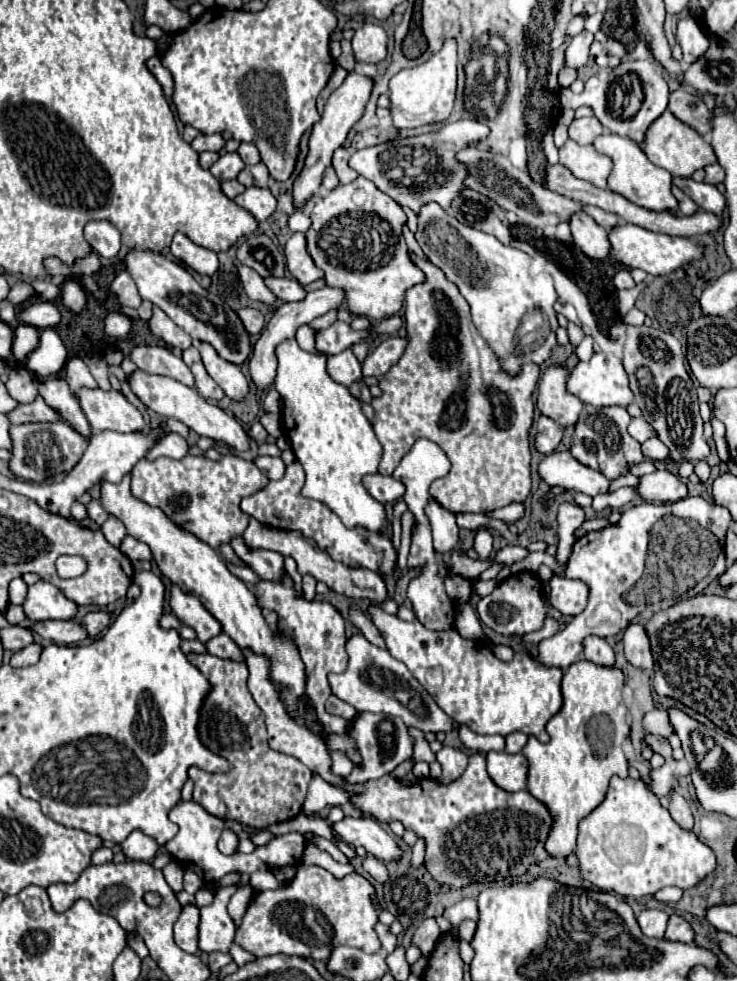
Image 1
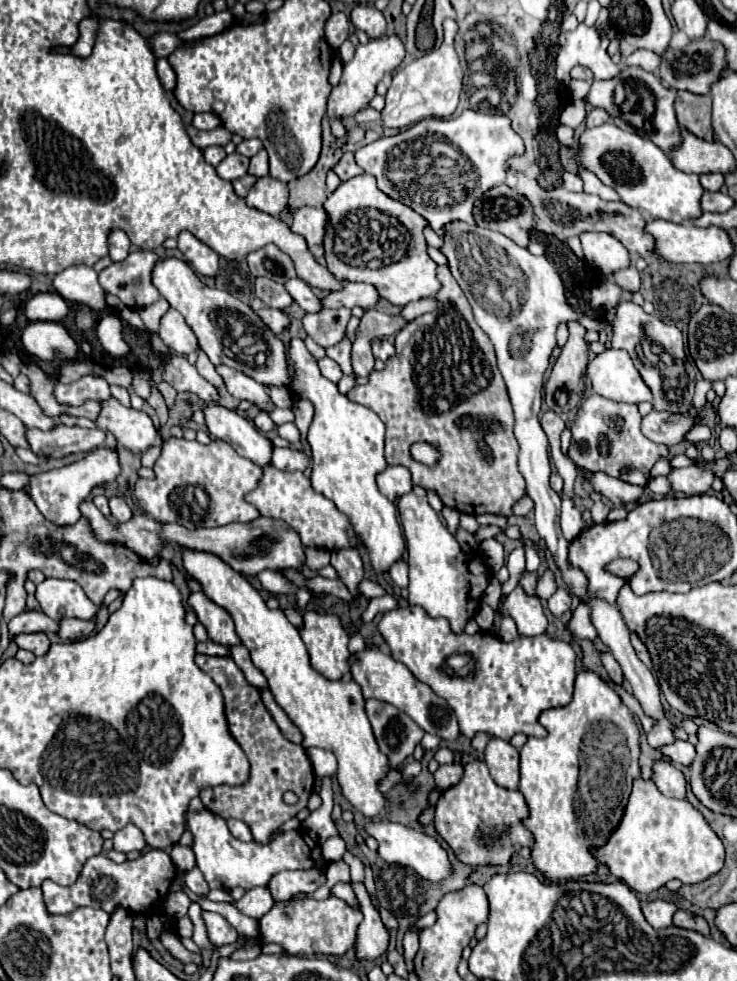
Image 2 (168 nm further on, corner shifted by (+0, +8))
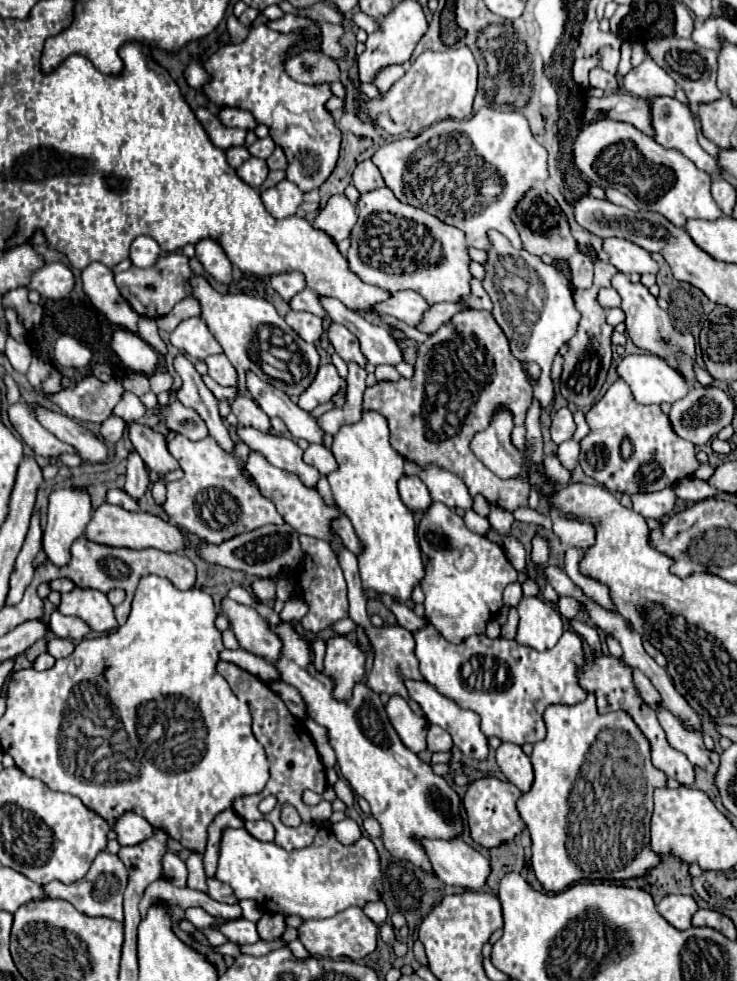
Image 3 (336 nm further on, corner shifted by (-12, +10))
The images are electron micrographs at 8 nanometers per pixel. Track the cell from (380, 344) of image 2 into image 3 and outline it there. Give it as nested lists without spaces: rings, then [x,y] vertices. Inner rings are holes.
[[[320,297],[320,305],[332,321],[342,323],[358,337],[360,349],[372,365],[398,365],[404,359],[404,345],[398,339],[392,339],[392,333],[386,325],[368,323],[364,317],[350,311],[344,307],[344,303],[332,297]]]

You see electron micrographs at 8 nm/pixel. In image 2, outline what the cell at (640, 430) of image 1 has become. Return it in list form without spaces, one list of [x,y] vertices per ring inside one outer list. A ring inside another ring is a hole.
[[[652,411],[642,419],[642,433],[664,445],[682,443],[686,433],[700,423],[700,415],[692,413],[670,413],[670,411]]]

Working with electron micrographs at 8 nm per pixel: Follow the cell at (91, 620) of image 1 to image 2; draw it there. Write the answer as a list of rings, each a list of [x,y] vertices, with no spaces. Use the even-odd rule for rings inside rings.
[[[62,619],[60,621],[60,629],[58,629],[58,637],[64,641],[74,641],[74,639],[82,639],[88,637],[94,631],[94,621],[80,621],[80,619]]]

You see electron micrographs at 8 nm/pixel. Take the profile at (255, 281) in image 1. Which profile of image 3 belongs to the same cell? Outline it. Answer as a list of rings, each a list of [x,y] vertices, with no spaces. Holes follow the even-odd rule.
[[[304,289],[304,291],[300,291],[300,295],[294,295],[292,299],[290,299],[290,309],[296,309],[296,311],[310,311],[310,313],[314,313],[314,315],[318,315],[318,317],[326,317],[326,313],[324,313],[324,309],[320,307],[320,303],[318,303],[318,295],[312,291],[312,289]]]

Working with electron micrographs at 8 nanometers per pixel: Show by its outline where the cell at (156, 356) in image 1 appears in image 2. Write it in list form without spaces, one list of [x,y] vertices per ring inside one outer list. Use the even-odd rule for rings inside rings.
[[[172,355],[168,365],[164,367],[164,381],[170,383],[178,393],[194,393],[204,403],[218,403],[220,395],[214,385],[210,385],[194,365],[188,363],[186,357]]]

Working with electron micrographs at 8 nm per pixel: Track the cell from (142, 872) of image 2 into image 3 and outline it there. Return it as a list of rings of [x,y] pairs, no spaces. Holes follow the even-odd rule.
[[[100,851],[96,855],[90,871],[80,881],[76,881],[72,885],[64,885],[60,881],[50,881],[48,885],[44,885],[44,893],[46,893],[46,897],[64,899],[64,901],[72,903],[84,915],[112,917],[112,919],[122,921],[122,895],[124,895],[126,885],[128,885],[128,869],[120,861],[120,857],[112,855],[108,851]]]

